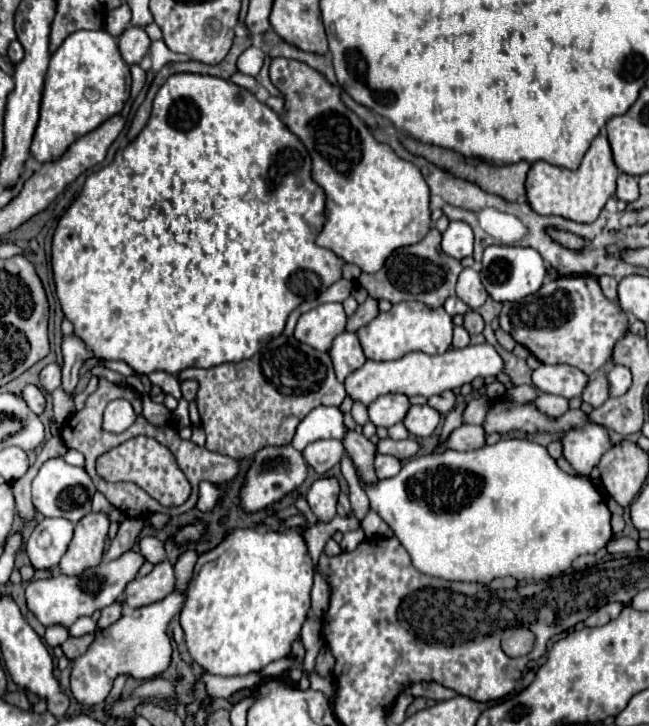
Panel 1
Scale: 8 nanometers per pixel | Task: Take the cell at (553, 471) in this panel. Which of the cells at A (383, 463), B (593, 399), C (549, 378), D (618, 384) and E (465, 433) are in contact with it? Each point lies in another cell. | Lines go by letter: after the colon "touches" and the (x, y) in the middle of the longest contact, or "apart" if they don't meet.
A: touches (394, 475)
B: apart
C: apart
D: apart
E: touches (458, 449)

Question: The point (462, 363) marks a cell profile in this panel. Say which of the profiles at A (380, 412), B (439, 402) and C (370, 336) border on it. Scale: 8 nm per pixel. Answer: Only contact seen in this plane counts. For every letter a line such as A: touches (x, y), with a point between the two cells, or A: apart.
A: touches (387, 393)
B: touches (440, 393)
C: touches (408, 353)

